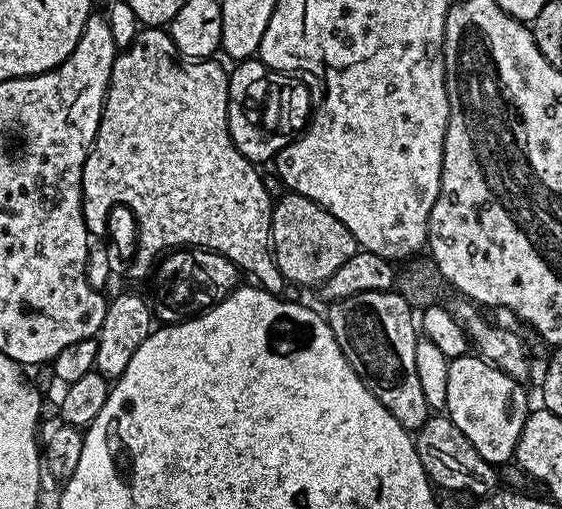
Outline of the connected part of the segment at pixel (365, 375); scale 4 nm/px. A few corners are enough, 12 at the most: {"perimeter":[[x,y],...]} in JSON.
{"perimeter":[[396,291],[329,306],[344,359],[408,431],[432,416]]}

